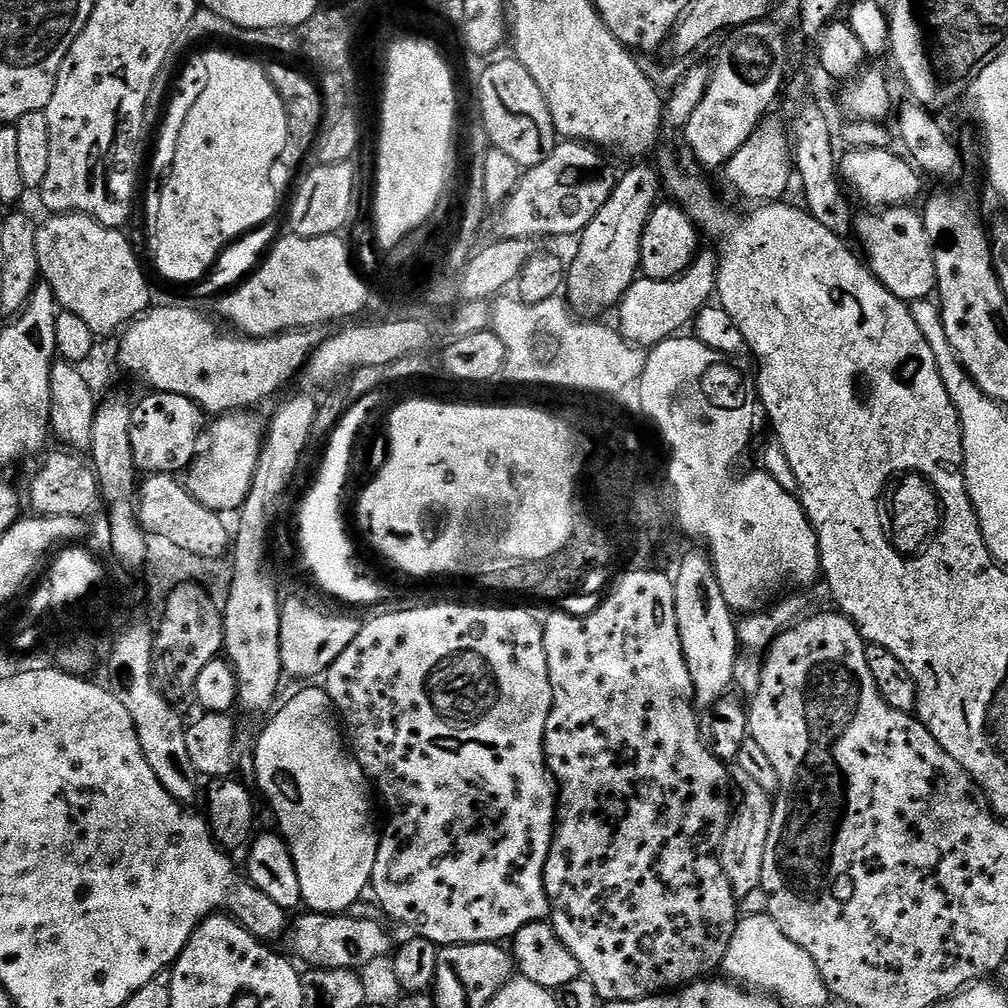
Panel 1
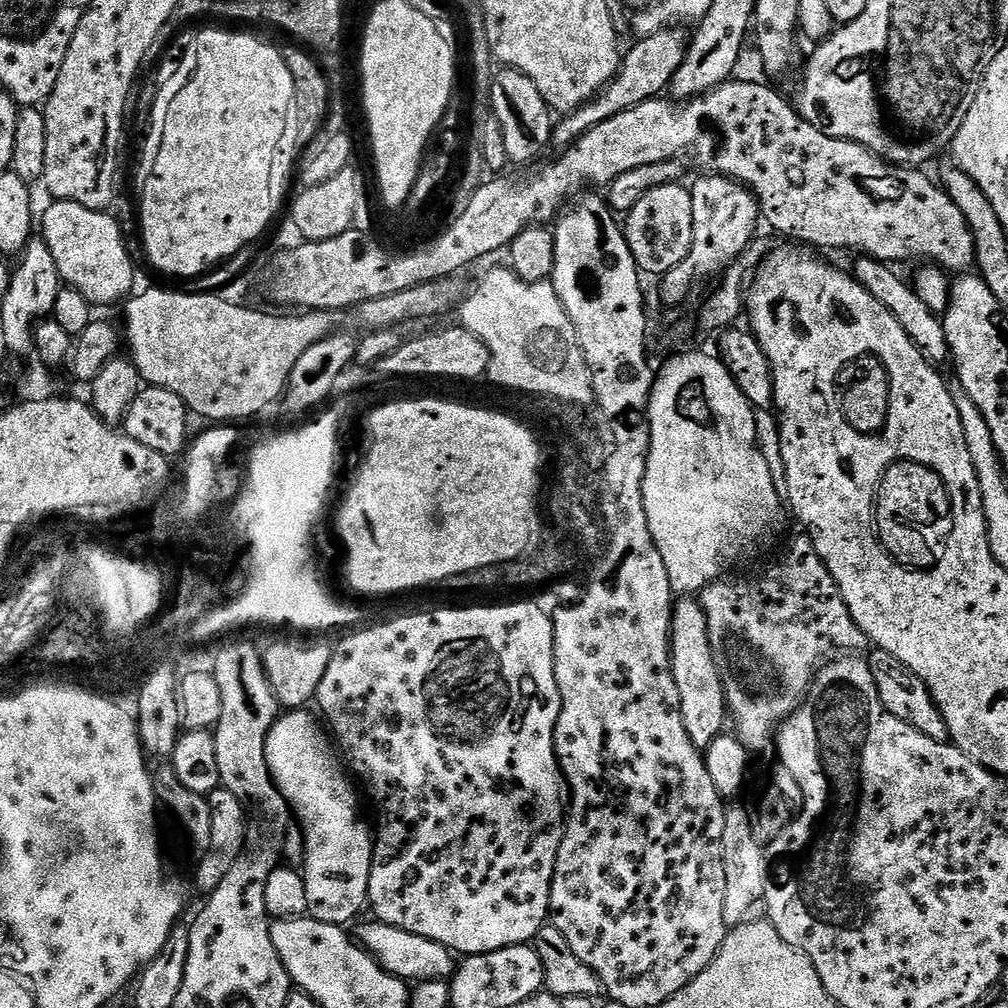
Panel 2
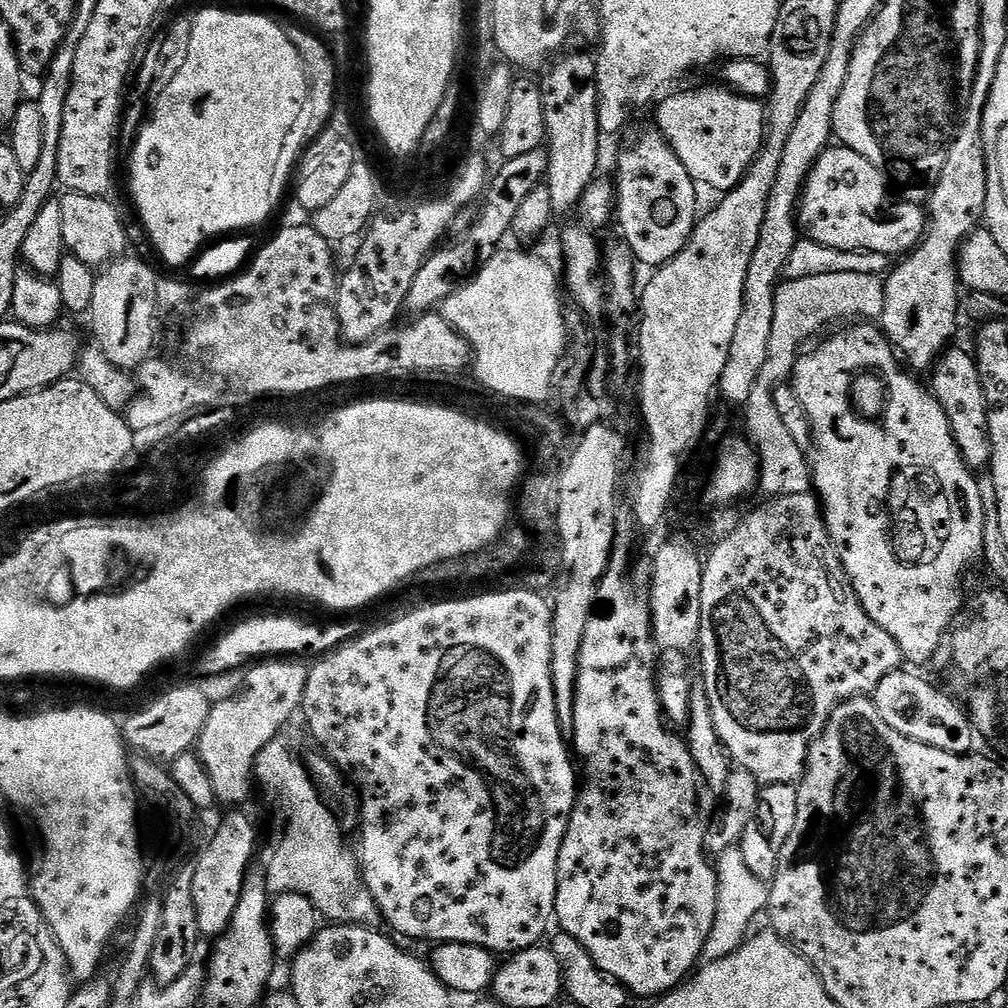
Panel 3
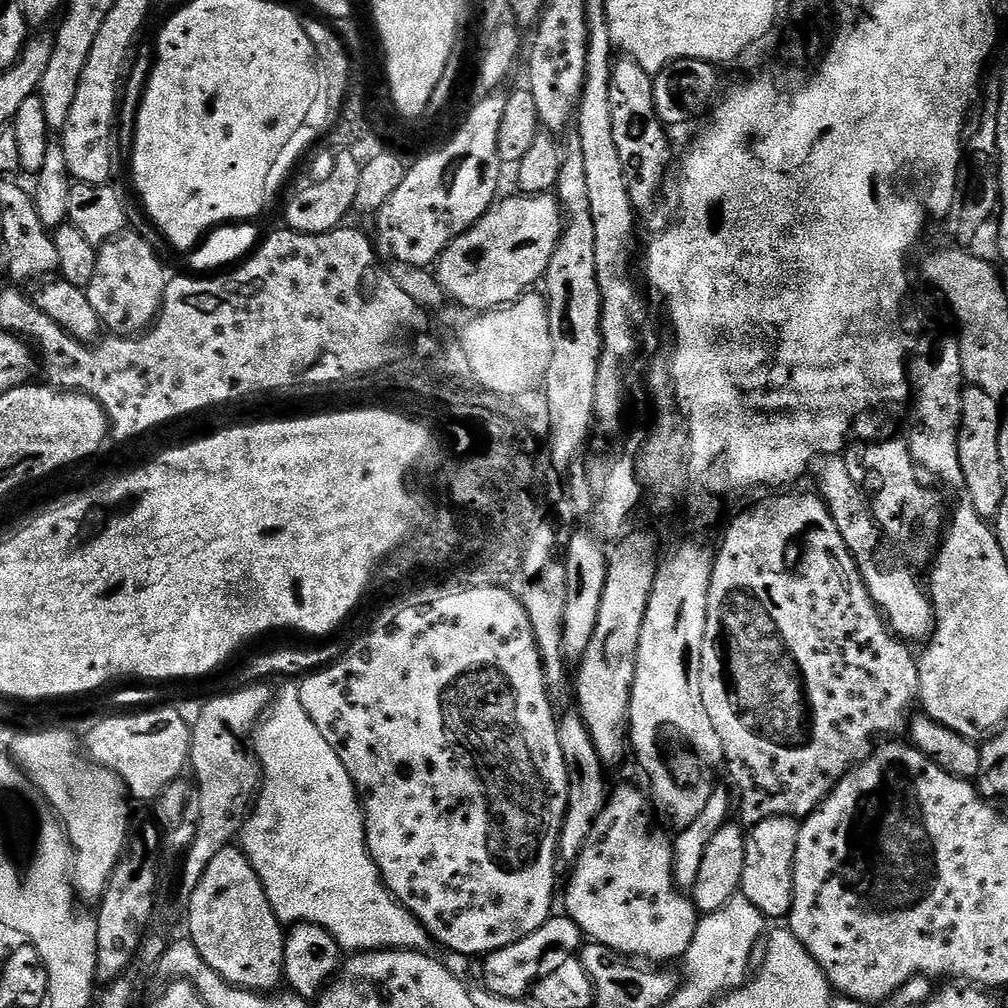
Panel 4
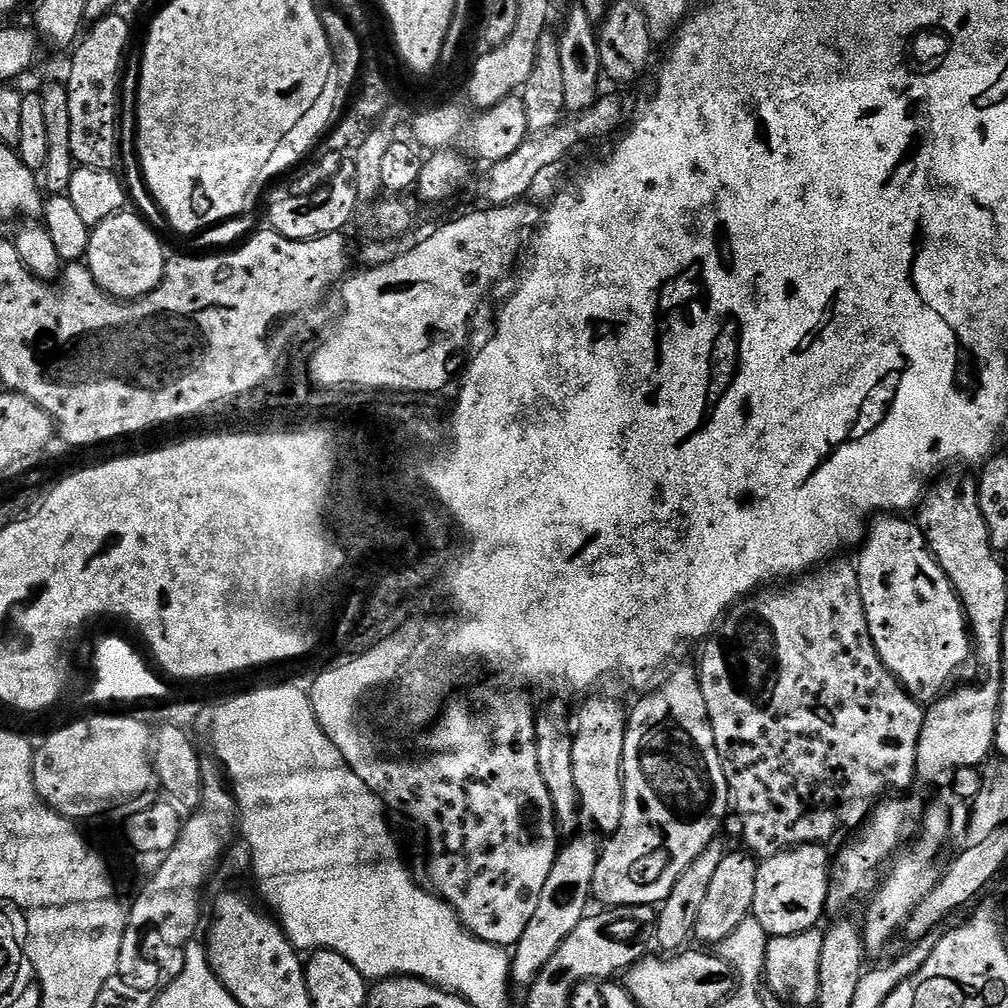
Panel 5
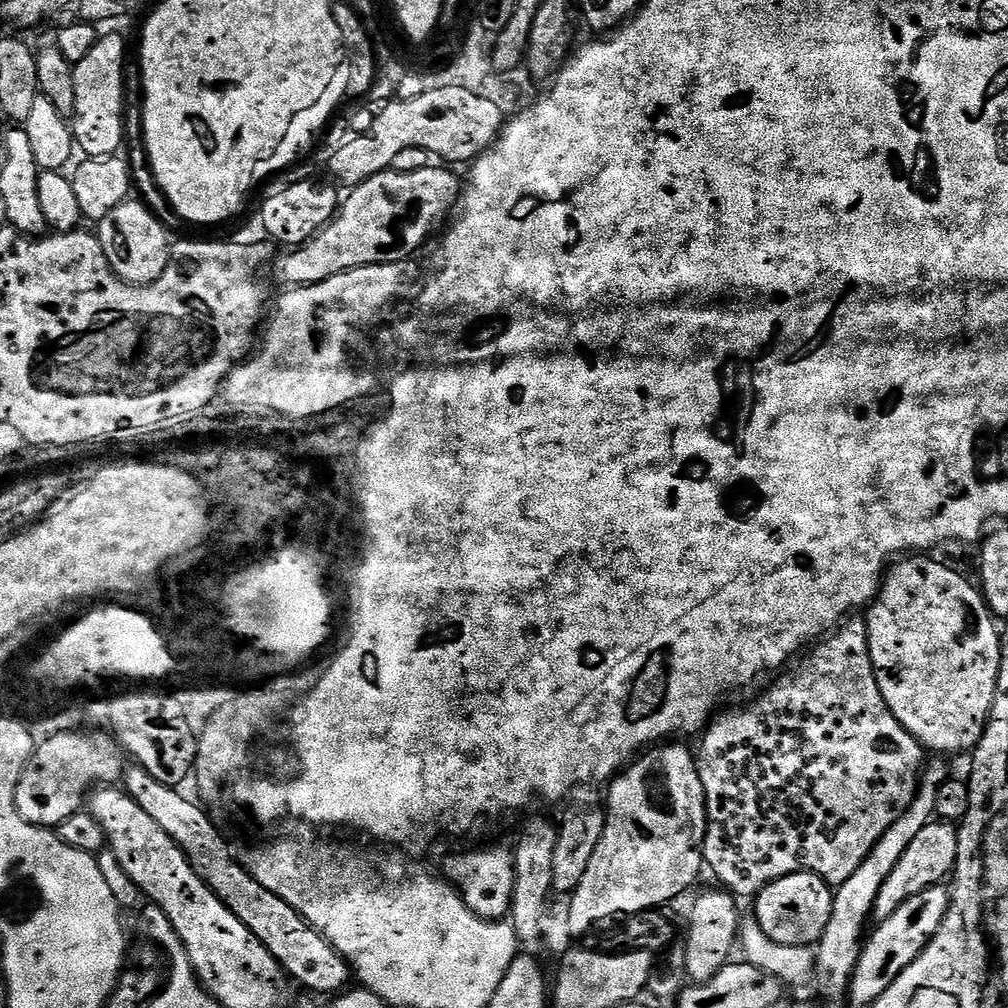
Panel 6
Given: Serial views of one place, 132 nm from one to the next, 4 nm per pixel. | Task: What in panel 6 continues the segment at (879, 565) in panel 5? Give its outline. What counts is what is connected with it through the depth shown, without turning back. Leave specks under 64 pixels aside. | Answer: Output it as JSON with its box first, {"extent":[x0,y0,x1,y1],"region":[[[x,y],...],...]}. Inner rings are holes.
{"extent":[866,554,1002,754],"region":[[[908,554],[885,571],[880,591],[866,612],[870,658],[886,706],[921,748],[936,752],[932,754],[968,754],[984,736],[996,701],[1002,633],[996,629],[997,621],[988,611],[979,587],[932,558],[928,554]]]}

